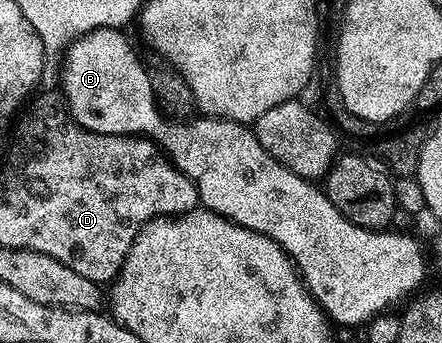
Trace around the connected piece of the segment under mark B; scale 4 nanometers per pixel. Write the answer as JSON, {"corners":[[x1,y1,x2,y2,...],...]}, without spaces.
{"corners":[[121,28,117,29,92,29,83,32,81,35,75,36,74,41,67,49,64,50,64,56,61,58,60,64,60,88,61,96,64,98,64,104,73,117,77,125,82,125,88,131,93,133,103,133,104,135,145,135,153,139,165,152,168,154,174,166,177,167,184,175,188,175,188,179,192,179,198,186,198,199,201,208,211,209,214,213,219,213,222,217,226,217,230,221,236,222,237,225,248,227,252,231,256,231,260,235,264,235,268,239,272,239,278,244,282,250,289,255,290,260,298,267,298,272,302,275,302,280,306,282,306,287,310,294,318,301,318,306,322,308,323,313,335,326,338,325,358,325,365,326,370,318,377,313,385,312,389,307,394,307,394,304,401,299,405,293,413,294,418,284,422,281,424,273,424,265,422,263,422,255,416,242,412,238,406,237,402,231,375,231,365,229,356,223,352,223,344,215,340,215,340,211,336,211,336,207,326,197,325,192,321,188,318,189,313,180,296,175,292,171,288,171,288,167,284,167,279,161,276,161,272,154,264,147,260,147,260,143,256,139,253,128,247,127,240,121,224,121,221,117,208,117,205,115,199,116,193,123,171,123,166,120,157,107,154,88,150,82,151,74,146,73,146,69,142,66,140,58,134,54,134,49,130,46,130,41,125,37]]}

